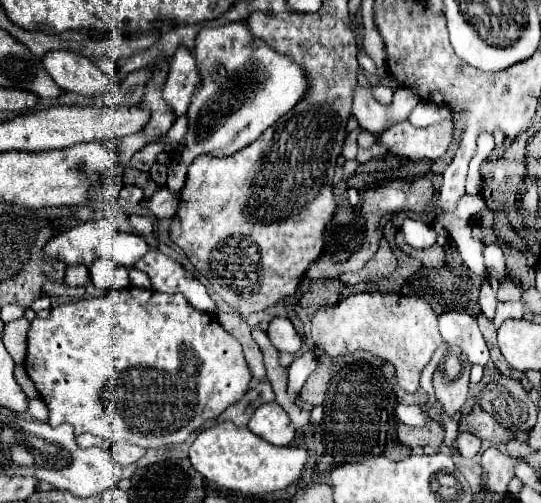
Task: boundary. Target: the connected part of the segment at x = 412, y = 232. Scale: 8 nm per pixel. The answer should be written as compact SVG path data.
M414 219L404 221L402 233L404 233L406 243L412 245L414 249L426 249L426 247L432 247L436 243L434 227L426 225L422 221L414 221Z

